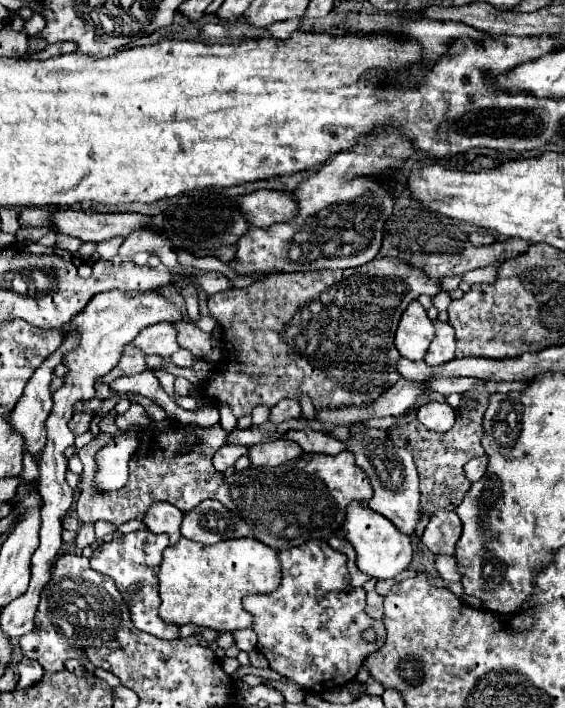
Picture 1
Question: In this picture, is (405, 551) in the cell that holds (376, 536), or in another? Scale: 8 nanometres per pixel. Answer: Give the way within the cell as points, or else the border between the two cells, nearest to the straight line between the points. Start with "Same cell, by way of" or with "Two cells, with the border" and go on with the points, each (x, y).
Same cell, by way of (395, 564)

